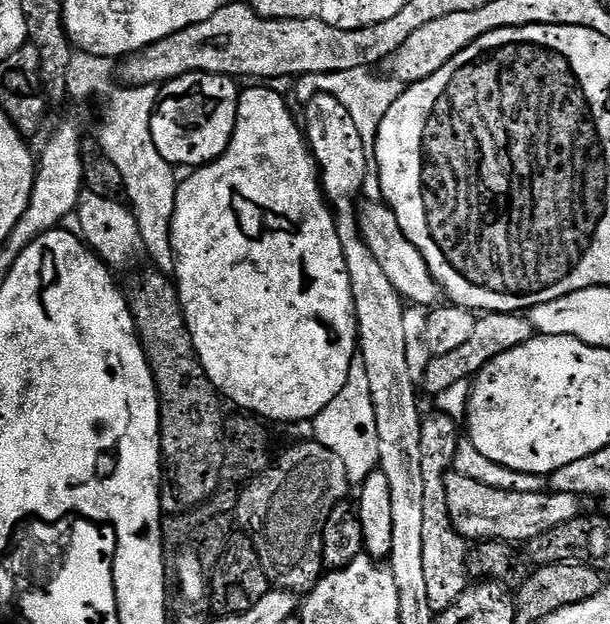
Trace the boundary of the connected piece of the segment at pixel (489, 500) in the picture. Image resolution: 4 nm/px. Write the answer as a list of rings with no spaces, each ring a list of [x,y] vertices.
[[[453,469],[446,474],[444,482],[452,525],[467,541],[495,539],[497,543],[525,545],[532,537],[540,537],[540,533],[548,533],[548,529],[556,529],[556,525],[564,525],[564,521],[577,519],[584,511],[583,500],[572,493],[546,489],[505,491],[484,485]]]

